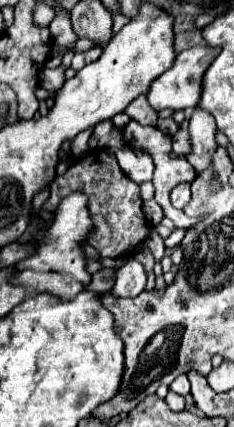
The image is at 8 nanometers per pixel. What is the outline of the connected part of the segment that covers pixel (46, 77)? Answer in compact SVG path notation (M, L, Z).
M57 67L57 69L43 69L39 73L39 85L47 91L57 91L61 87L61 83L65 81L63 77L63 67Z

